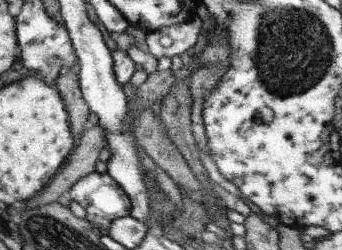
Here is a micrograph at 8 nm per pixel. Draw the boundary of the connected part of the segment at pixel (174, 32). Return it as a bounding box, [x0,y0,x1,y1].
[147,17,202,57]

